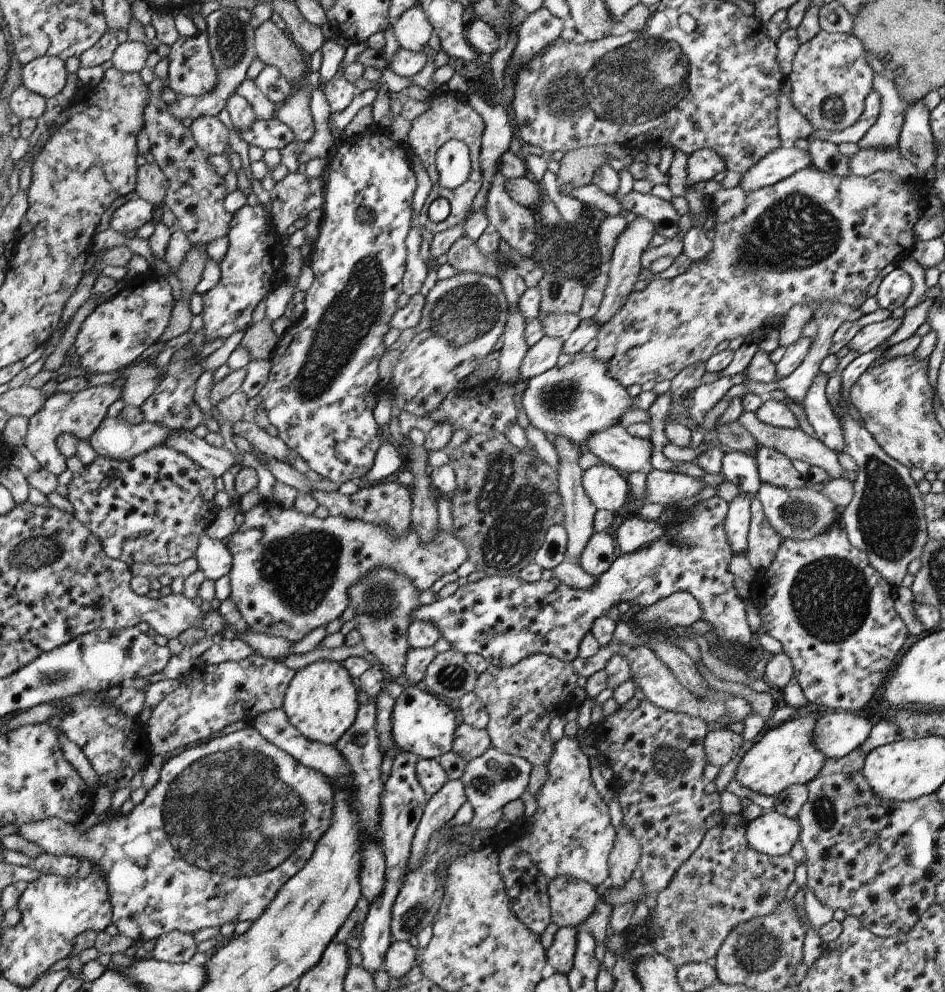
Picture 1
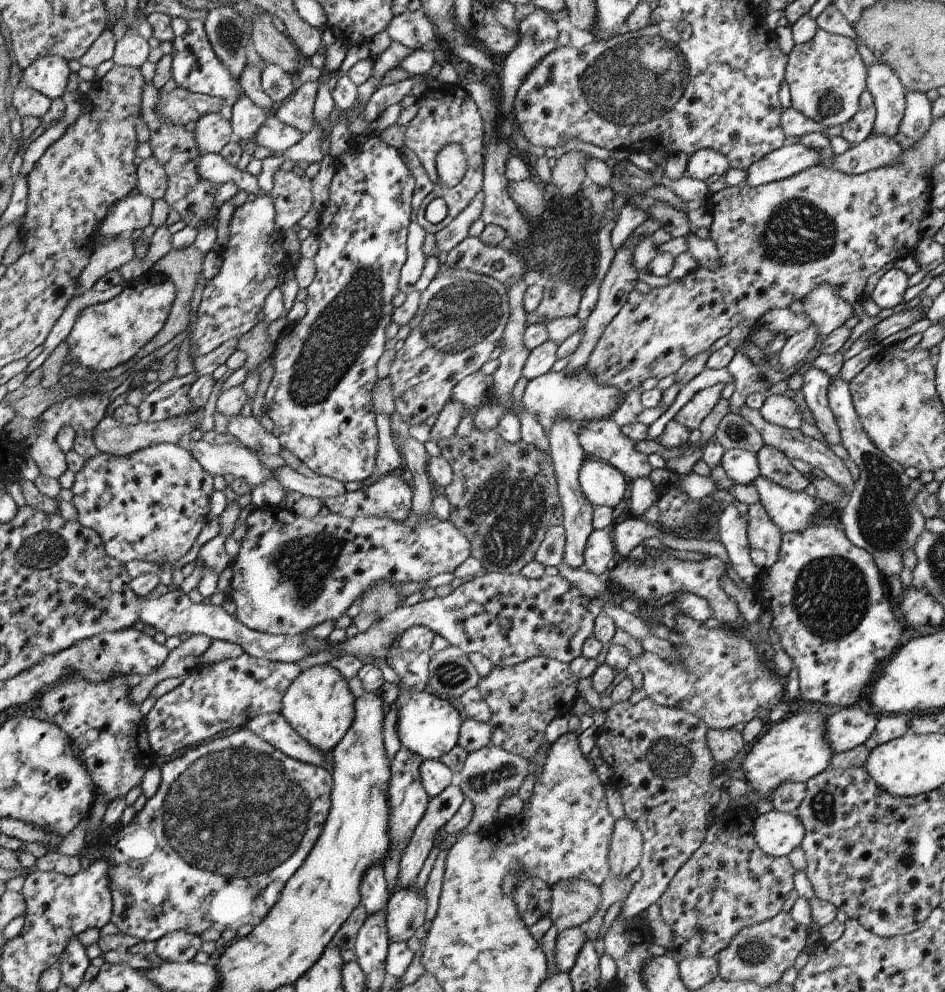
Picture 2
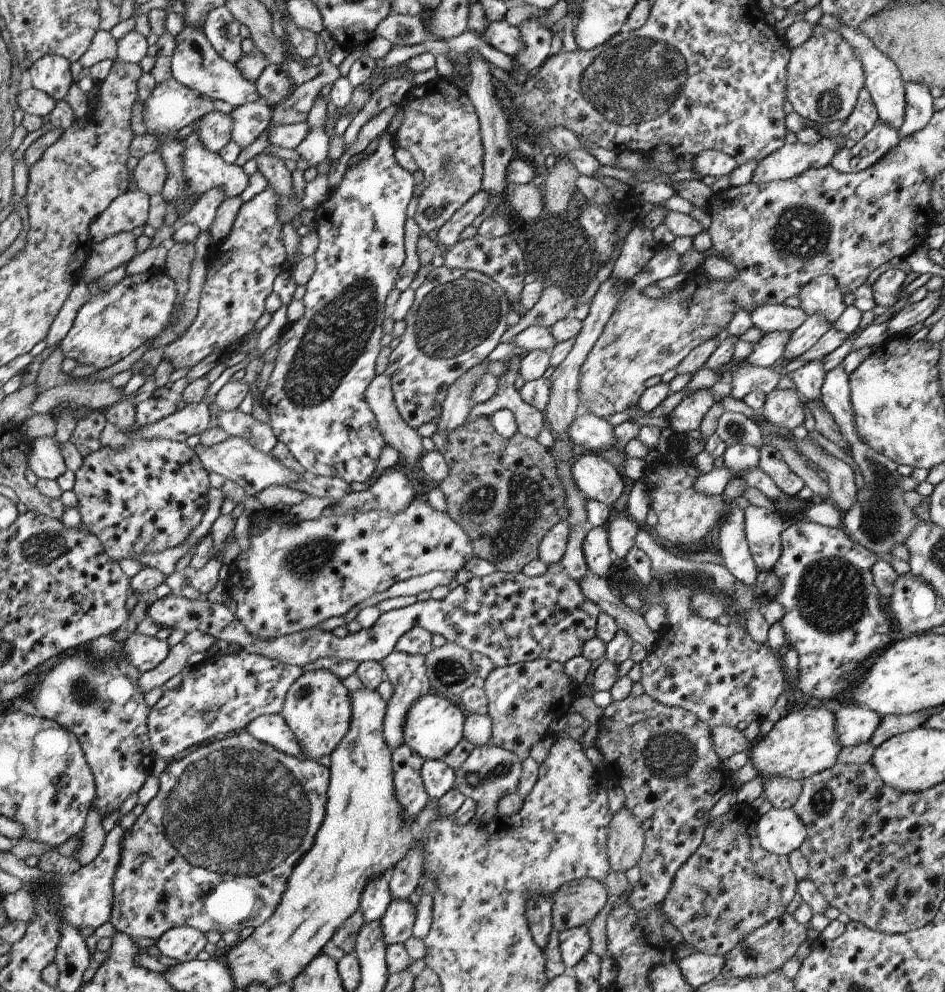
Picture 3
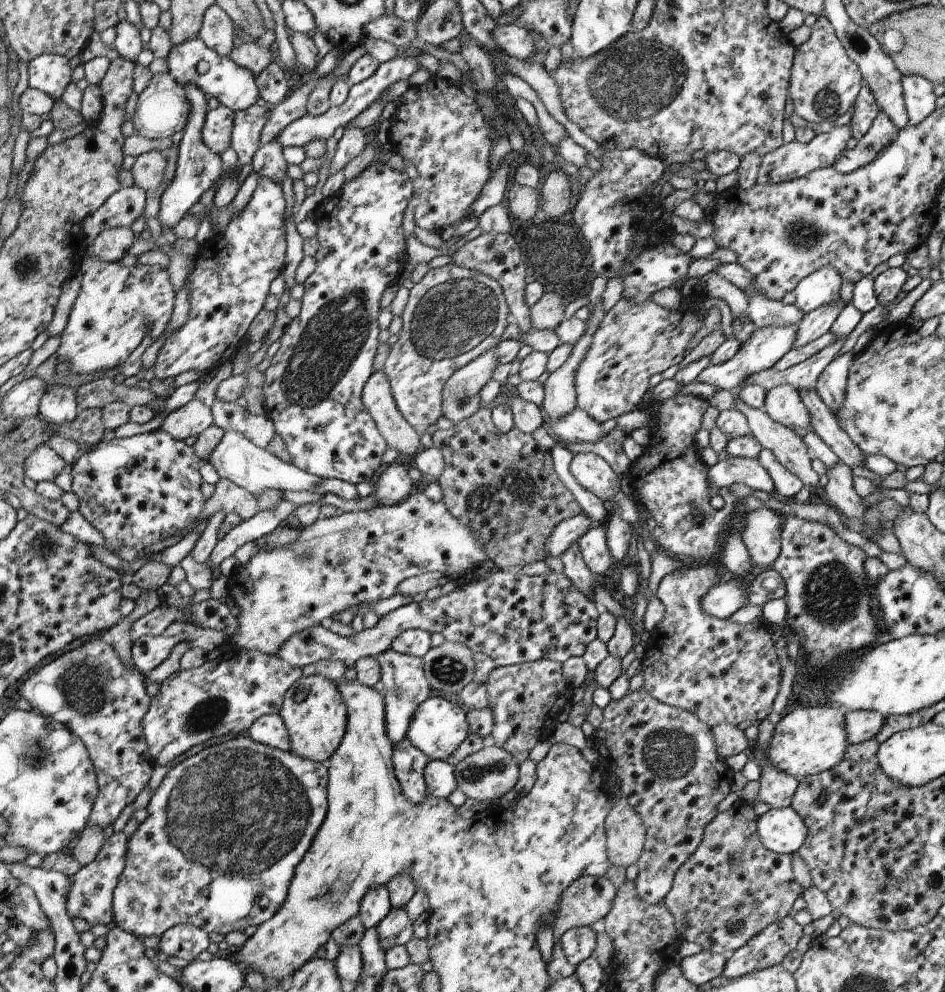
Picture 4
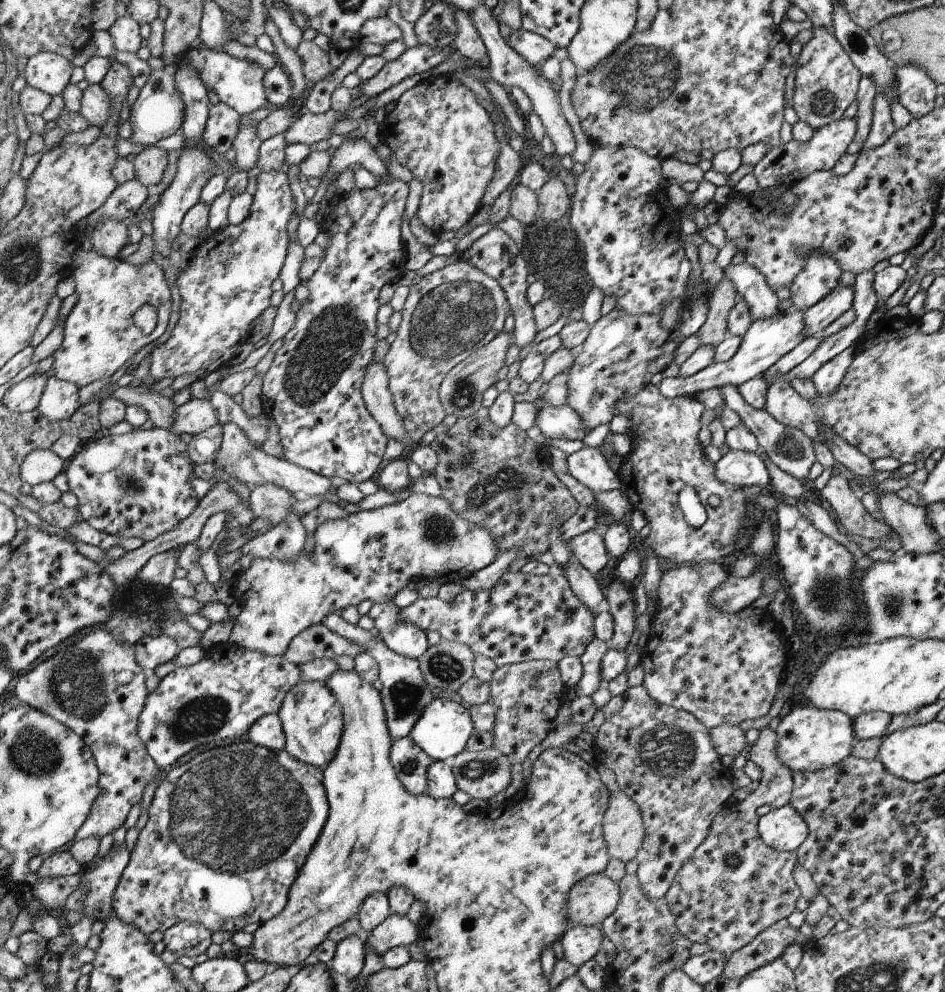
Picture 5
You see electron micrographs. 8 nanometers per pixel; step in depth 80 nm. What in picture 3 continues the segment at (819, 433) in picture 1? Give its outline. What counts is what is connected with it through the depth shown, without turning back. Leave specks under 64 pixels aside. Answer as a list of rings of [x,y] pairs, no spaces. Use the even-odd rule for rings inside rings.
[[[813,360],[796,371],[786,373],[796,384],[796,390],[805,401],[821,402],[821,386],[827,371],[821,360]]]

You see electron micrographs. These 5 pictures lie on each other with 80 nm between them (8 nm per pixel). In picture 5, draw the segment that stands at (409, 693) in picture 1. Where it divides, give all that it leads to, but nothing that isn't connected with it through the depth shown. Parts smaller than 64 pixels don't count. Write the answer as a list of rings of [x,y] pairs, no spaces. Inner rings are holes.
[[[435,698],[425,706],[421,717],[416,721],[410,736],[436,761],[448,762],[465,749],[468,739],[475,732],[468,710],[454,700]]]

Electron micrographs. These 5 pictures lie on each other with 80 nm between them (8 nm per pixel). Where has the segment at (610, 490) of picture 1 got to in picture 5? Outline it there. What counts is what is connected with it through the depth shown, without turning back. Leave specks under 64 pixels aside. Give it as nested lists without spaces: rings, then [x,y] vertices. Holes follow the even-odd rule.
[[[584,447],[568,455],[567,465],[570,474],[594,493],[622,486],[621,478],[610,470],[606,457],[594,447]]]

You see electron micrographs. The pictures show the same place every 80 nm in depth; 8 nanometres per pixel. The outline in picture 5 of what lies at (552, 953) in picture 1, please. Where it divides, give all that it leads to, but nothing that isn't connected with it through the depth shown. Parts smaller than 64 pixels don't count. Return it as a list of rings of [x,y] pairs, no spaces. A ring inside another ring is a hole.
[[[572,925],[561,939],[564,958],[576,966],[582,966],[600,950],[604,937],[603,931],[597,925],[593,927]]]

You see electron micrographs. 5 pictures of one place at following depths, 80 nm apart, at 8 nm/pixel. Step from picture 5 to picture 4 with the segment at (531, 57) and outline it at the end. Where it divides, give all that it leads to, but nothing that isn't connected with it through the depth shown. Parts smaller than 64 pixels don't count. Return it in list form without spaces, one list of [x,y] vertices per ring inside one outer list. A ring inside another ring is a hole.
[[[515,23],[499,24],[492,29],[494,44],[506,55],[520,60],[531,59],[532,53],[537,51],[535,40],[530,33]]]

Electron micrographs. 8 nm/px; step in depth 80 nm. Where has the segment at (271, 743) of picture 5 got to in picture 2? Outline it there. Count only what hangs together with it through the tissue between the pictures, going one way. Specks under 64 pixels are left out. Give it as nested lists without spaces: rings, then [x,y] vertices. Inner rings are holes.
[[[280,713],[263,714],[248,721],[246,727],[255,731],[260,738],[272,743],[278,750],[300,762],[332,770],[325,752],[317,750],[301,736],[298,731]]]

